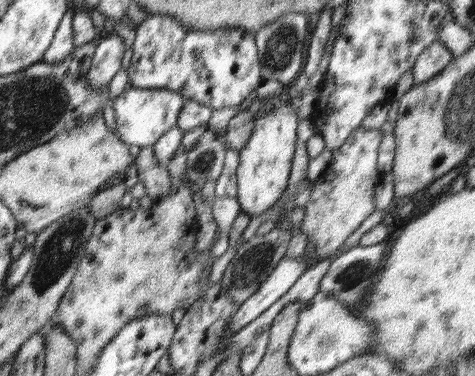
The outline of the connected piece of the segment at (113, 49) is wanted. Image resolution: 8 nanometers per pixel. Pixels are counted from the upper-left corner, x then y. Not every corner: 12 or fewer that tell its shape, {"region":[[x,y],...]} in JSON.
{"region":[[123,39],[98,41],[87,75],[90,89],[107,88],[119,72]]}

